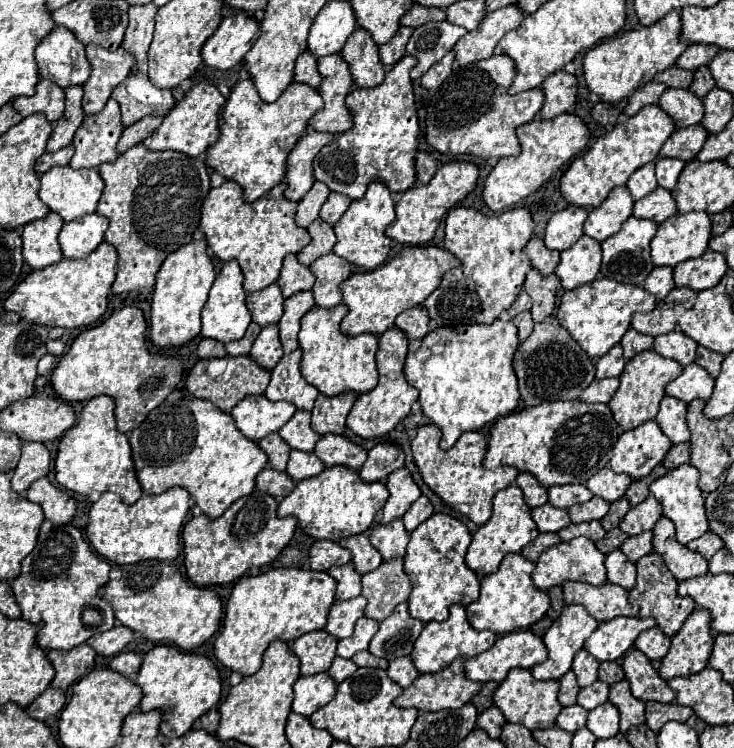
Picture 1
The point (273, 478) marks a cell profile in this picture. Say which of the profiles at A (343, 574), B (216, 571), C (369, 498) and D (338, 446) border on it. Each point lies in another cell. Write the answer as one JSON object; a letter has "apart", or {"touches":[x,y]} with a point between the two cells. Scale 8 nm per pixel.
{"A":"apart","B":{"touches":[265,493]},"C":{"touches":[291,490]},"D":"apart"}

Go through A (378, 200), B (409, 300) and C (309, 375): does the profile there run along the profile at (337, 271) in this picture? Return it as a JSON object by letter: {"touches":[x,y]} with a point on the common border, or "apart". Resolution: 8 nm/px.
{"A":{"touches":[342,258]},"B":{"touches":[340,289]},"C":{"touches":[327,308]}}

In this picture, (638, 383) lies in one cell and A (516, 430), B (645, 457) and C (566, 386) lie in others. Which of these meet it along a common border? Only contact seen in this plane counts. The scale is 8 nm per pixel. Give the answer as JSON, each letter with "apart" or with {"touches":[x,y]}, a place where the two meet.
{"A":{"touches":[614,418]},"B":{"touches":[639,424]},"C":"apart"}

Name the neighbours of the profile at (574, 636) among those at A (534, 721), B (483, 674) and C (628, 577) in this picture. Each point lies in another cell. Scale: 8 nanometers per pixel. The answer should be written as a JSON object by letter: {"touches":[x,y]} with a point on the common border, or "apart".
{"A":{"touches":[541,679]},"B":{"touches":[547,654]},"C":"apart"}

